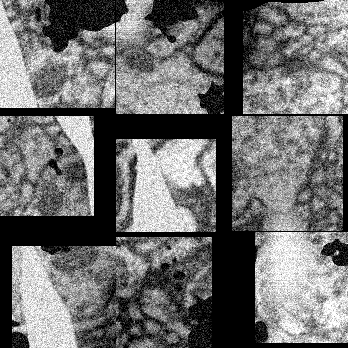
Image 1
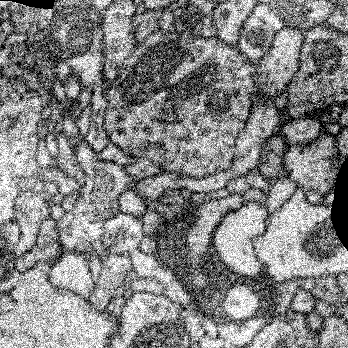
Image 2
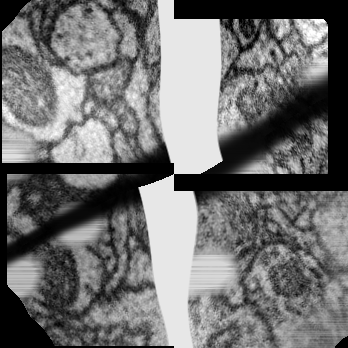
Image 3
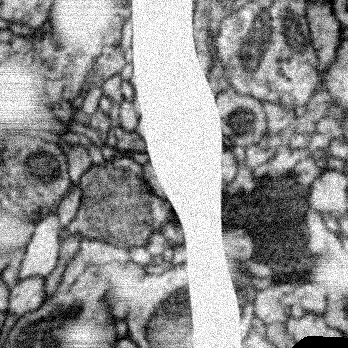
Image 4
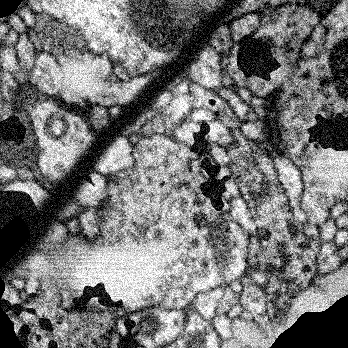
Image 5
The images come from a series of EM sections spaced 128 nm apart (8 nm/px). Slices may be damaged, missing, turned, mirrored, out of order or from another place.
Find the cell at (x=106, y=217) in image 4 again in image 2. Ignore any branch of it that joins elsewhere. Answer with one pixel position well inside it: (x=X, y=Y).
(x=81, y=231)

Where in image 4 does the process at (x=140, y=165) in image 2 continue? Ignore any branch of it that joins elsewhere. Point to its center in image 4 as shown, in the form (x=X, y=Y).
(x=277, y=119)

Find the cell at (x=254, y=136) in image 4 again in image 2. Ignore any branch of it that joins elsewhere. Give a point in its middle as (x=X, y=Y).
(x=112, y=153)

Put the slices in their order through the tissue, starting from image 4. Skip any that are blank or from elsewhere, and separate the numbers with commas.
4, 3, 2, 1, 5

